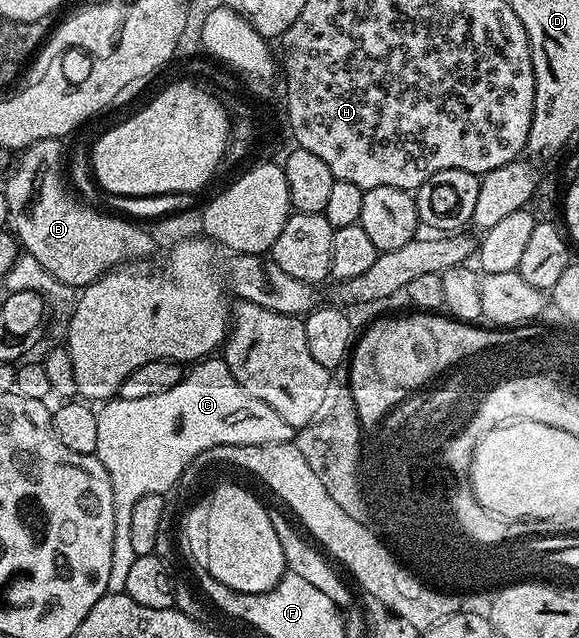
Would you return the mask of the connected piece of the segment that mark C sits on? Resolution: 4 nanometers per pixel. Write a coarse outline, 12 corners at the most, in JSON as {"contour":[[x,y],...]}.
{"contour":[[224,357],[116,399],[95,457],[115,504],[110,594],[137,553],[131,516],[218,446],[292,442]]}

